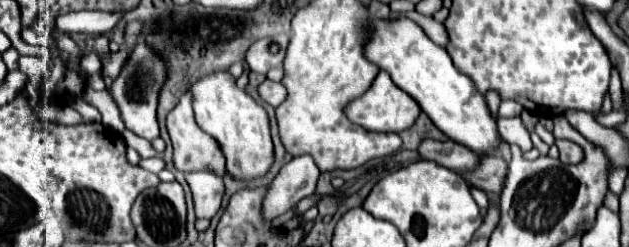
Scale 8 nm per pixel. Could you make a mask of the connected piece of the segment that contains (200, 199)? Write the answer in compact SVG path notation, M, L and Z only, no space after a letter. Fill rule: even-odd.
M203 169L203 171L187 173L185 179L193 191L197 219L201 219L201 217L211 219L221 205L221 197L225 191L223 177L219 177L217 173L209 171L209 169Z

